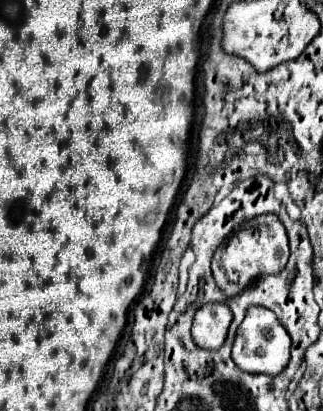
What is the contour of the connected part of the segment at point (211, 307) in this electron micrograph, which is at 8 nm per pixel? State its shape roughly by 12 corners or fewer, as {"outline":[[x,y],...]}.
{"outline":[[225,303],[203,305],[193,321],[193,339],[219,349],[231,325]]}

